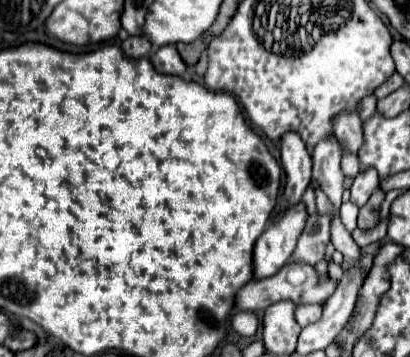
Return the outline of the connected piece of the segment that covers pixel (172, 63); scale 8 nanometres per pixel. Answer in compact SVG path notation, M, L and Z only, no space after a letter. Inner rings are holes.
M161 46L161 50L157 50L153 56L151 56L151 62L155 66L155 70L159 74L171 74L171 76L183 76L187 66L185 62L181 60L179 52L175 50L175 46Z

